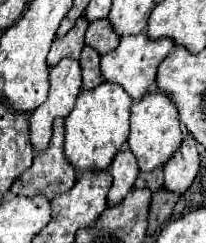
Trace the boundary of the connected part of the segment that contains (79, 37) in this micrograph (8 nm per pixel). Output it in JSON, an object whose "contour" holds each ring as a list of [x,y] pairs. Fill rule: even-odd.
{"contour":[[[79,18],[75,22],[75,26],[63,36],[63,38],[57,38],[49,50],[49,56],[47,56],[47,66],[55,66],[59,60],[63,58],[73,58],[77,60],[85,42],[83,42],[83,36],[85,36],[85,30],[87,30],[87,22],[85,18]]]}

